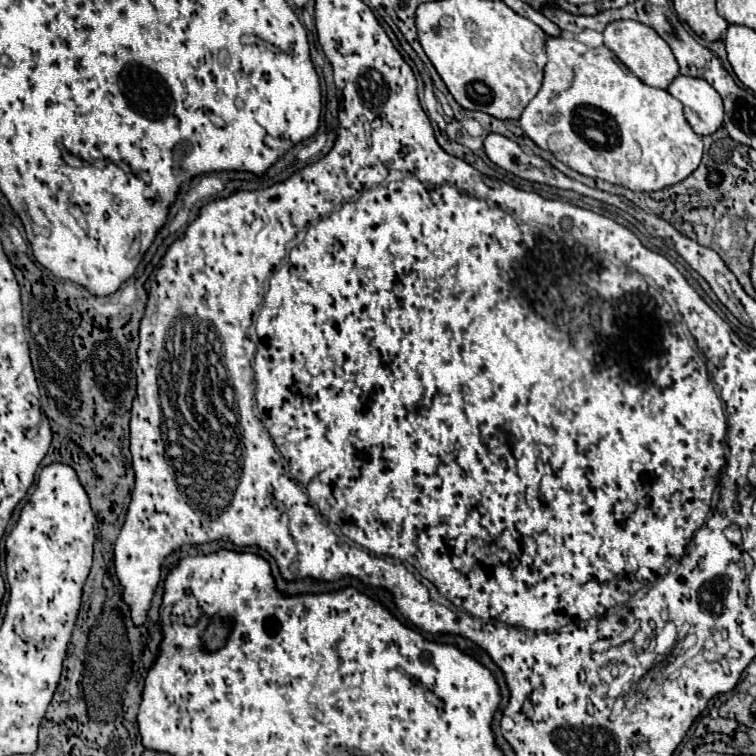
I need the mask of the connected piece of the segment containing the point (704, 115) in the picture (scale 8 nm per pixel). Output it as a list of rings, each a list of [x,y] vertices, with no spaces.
[[[677,76],[667,92],[675,96],[685,108],[685,120],[699,134],[707,136],[723,124],[723,102],[711,84],[701,78]]]

